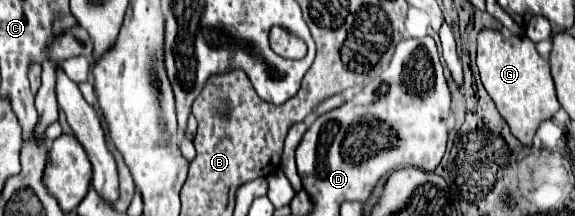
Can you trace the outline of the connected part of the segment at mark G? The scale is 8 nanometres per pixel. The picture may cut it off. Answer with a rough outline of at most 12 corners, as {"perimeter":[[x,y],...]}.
{"perimeter":[[483,29],[477,67],[527,147],[559,109],[549,63],[527,37]]}

